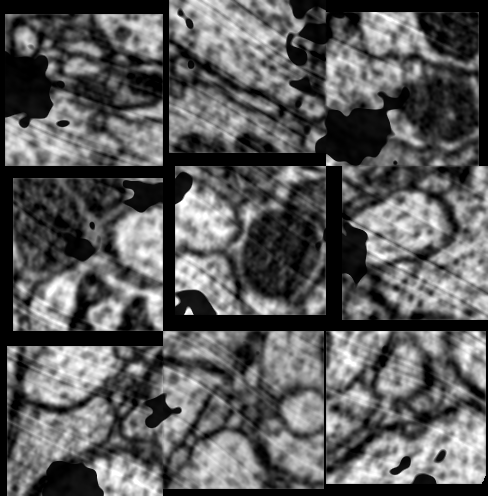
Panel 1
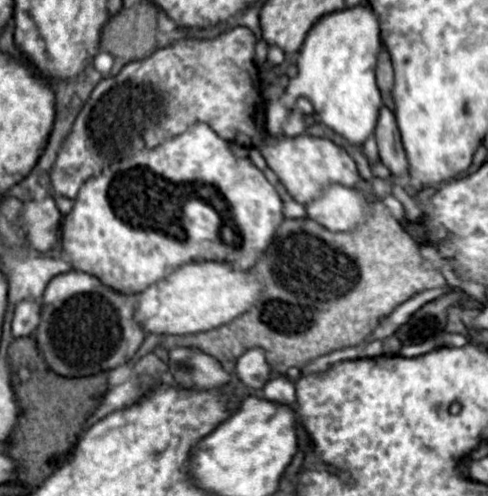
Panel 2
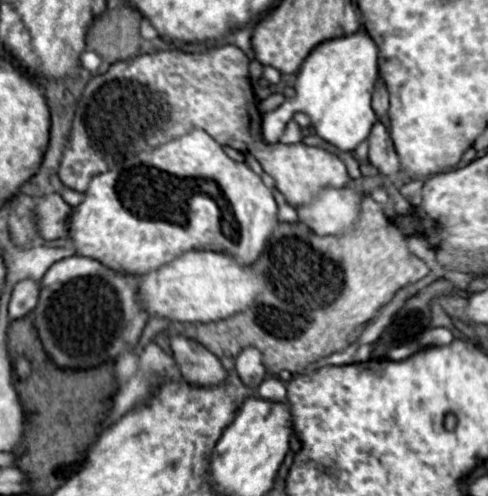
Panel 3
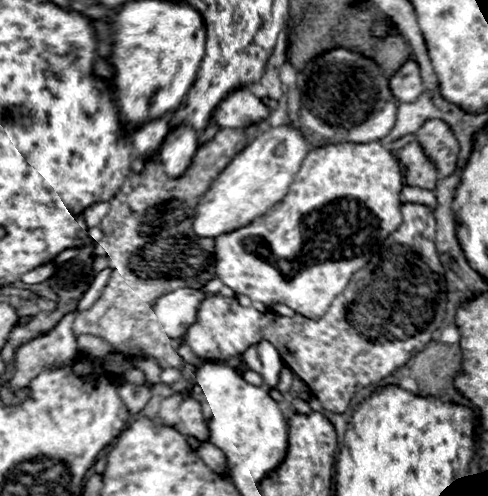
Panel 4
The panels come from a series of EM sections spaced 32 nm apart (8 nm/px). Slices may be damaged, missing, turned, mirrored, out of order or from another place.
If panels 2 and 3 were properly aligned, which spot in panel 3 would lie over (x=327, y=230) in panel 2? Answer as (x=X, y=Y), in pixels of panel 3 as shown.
(x=314, y=233)

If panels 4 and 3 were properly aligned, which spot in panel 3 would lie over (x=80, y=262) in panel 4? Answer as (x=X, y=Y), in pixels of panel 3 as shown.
(x=390, y=339)

